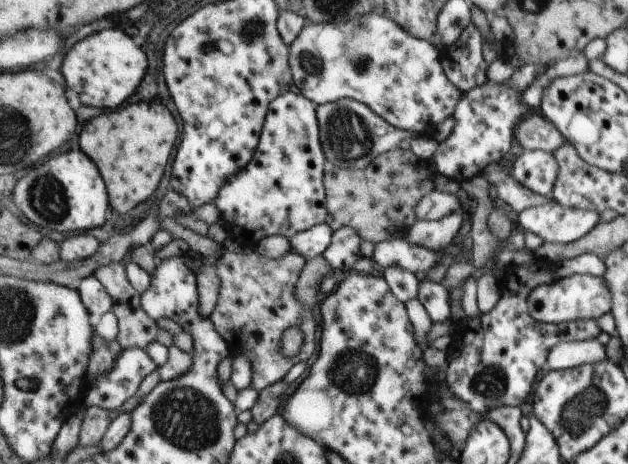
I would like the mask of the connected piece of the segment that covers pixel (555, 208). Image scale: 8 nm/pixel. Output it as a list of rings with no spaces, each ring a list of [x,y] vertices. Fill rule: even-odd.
[[[557,202],[523,209],[516,226],[548,243],[568,243],[584,236],[600,223],[600,212],[562,207]]]

